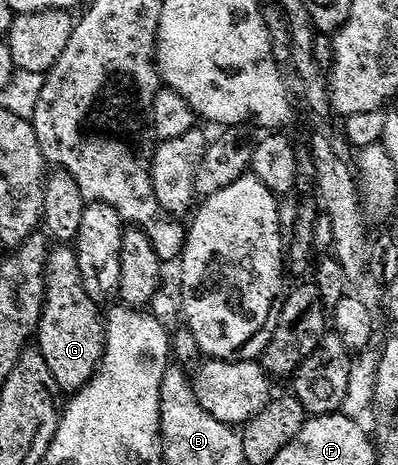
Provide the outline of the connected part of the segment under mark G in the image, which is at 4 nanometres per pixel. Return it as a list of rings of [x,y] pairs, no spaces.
[[[64,243],[49,248],[46,273],[44,311],[40,314],[34,341],[46,359],[58,389],[75,391],[83,388],[100,368],[100,361],[104,358],[106,317],[96,301],[86,295],[86,287],[82,287],[82,271],[78,267],[75,248]]]

